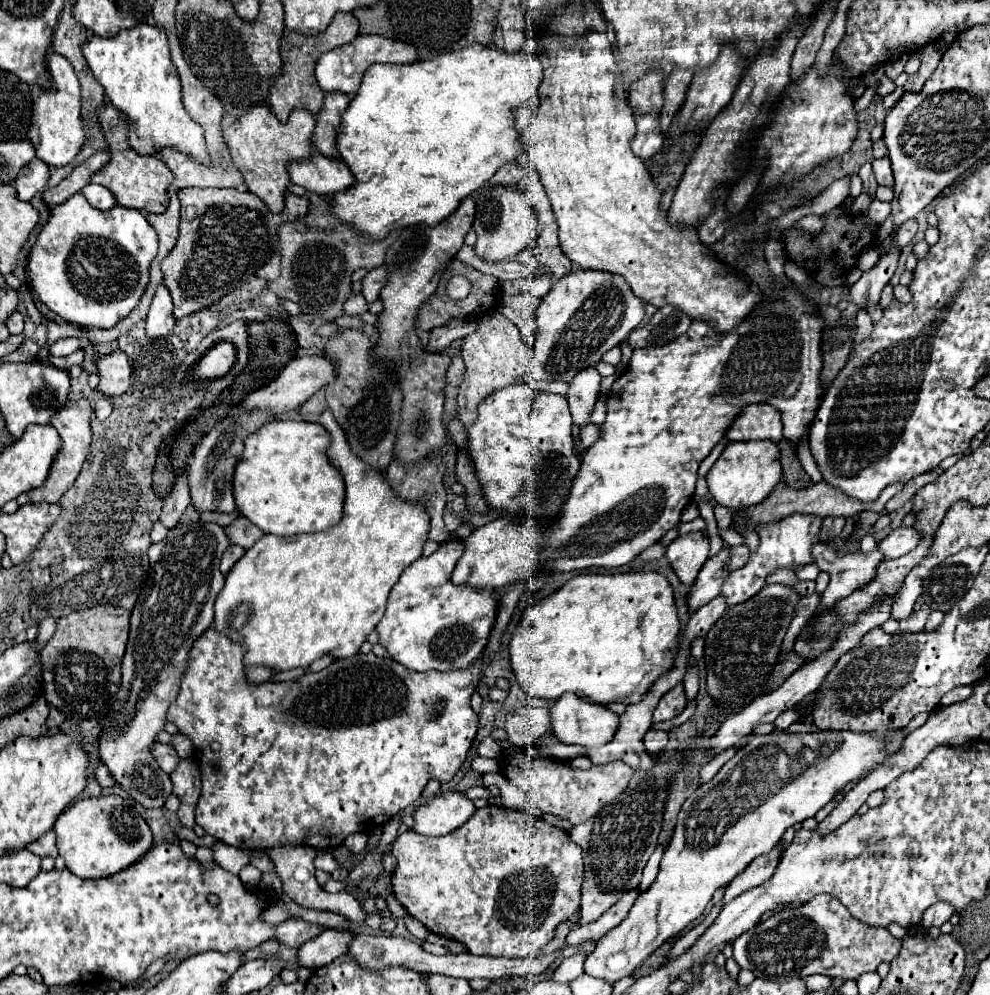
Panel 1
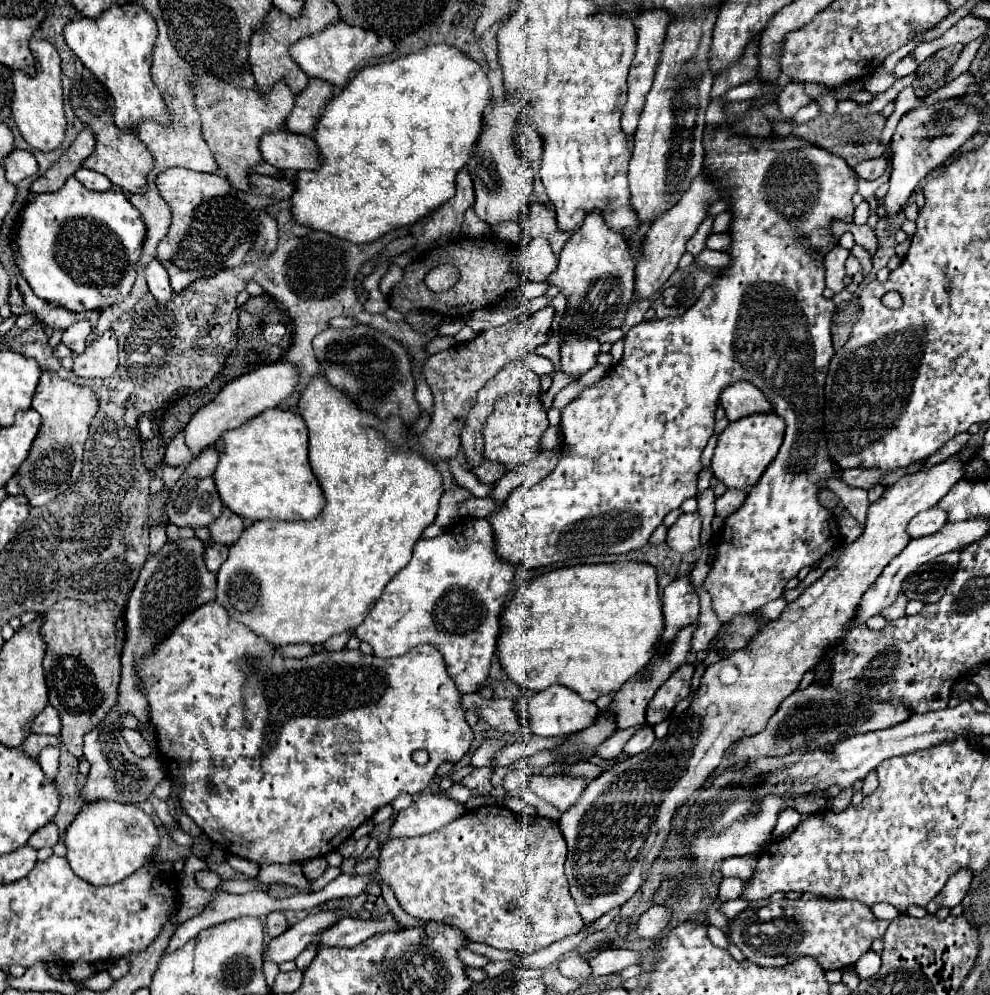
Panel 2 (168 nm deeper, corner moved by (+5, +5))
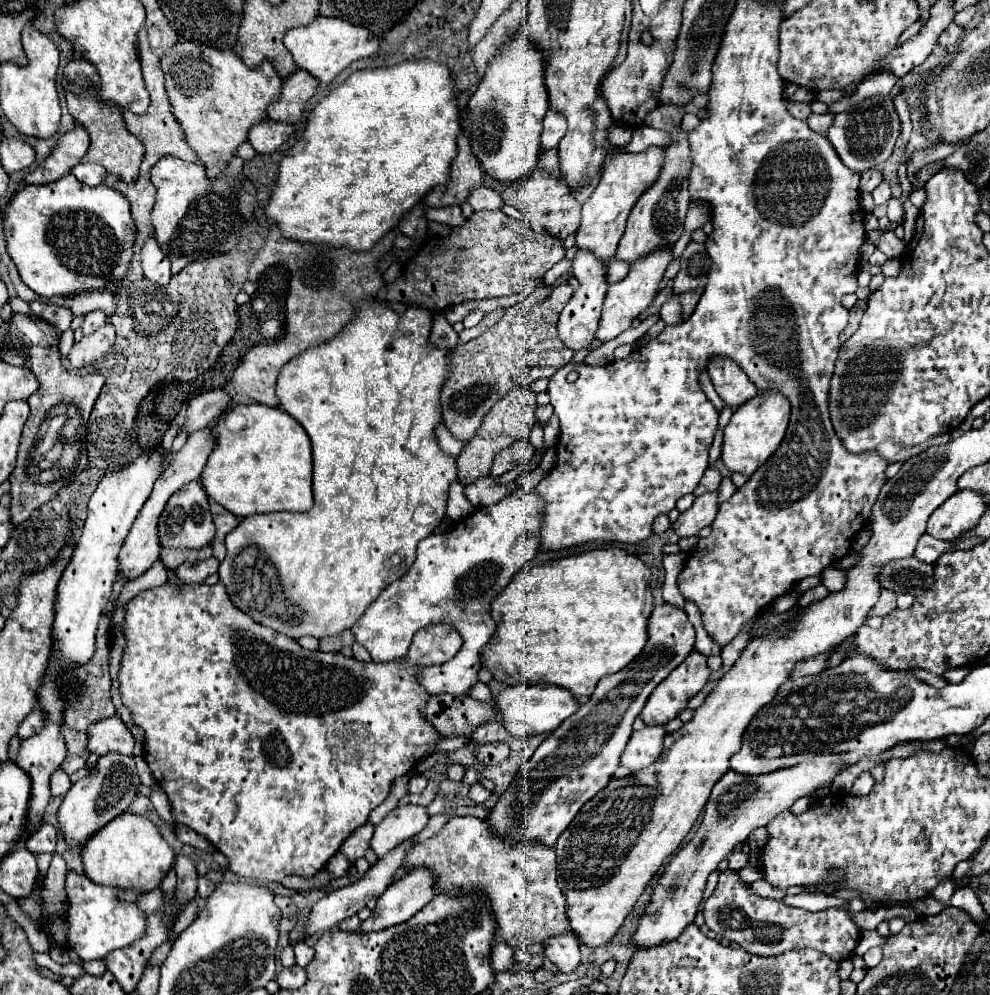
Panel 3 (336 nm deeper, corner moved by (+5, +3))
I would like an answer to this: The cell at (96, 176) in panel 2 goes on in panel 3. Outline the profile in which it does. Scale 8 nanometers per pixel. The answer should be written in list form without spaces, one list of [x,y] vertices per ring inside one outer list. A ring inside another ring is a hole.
[[[76,164],[72,168],[72,174],[82,182],[82,184],[88,184],[88,186],[100,186],[104,184],[106,180],[106,170],[104,166],[100,164]]]

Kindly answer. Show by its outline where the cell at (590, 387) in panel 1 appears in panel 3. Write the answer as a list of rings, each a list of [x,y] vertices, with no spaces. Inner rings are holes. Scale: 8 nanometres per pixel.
[[[578,250],[574,260],[572,260],[572,272],[574,272],[576,280],[580,282],[580,288],[574,292],[574,296],[570,298],[570,302],[562,310],[560,320],[558,320],[558,332],[560,332],[562,342],[576,352],[584,350],[594,340],[594,332],[598,328],[600,310],[604,304],[606,288],[608,288],[608,284],[604,282],[606,270],[608,268],[604,266],[604,262],[600,262],[598,258],[592,258],[592,254],[588,254],[588,250]]]

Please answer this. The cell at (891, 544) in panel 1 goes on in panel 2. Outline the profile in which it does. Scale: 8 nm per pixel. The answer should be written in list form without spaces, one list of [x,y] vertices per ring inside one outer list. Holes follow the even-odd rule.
[[[930,508],[910,520],[908,534],[910,534],[910,538],[930,536],[930,534],[936,534],[944,524],[946,524],[946,512],[940,508]]]

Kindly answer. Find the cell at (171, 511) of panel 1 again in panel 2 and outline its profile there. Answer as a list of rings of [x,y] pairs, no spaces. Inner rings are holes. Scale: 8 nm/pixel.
[[[178,434],[178,436],[168,444],[168,448],[166,448],[164,464],[166,464],[166,466],[172,466],[172,468],[184,468],[190,460],[192,460],[192,454],[190,454],[188,448],[186,448],[184,436]]]

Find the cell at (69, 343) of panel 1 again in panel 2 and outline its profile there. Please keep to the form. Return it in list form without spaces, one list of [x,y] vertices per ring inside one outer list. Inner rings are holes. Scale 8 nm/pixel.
[[[82,320],[82,322],[76,322],[74,326],[70,326],[64,334],[62,334],[62,344],[66,344],[72,352],[84,352],[84,340],[86,336],[92,332],[90,328],[90,322],[88,320]]]

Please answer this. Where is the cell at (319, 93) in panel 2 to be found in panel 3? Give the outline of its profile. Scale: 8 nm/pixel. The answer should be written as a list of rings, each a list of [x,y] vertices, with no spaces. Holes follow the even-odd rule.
[[[294,70],[288,78],[284,78],[280,96],[272,104],[268,104],[268,110],[266,110],[268,118],[276,122],[296,124],[300,120],[300,114],[306,102],[314,94],[316,84],[318,84],[316,78],[312,78],[308,72]]]

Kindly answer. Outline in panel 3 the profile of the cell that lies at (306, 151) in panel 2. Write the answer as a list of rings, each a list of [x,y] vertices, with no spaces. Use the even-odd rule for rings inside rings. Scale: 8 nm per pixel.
[[[264,118],[262,122],[254,124],[248,132],[248,140],[254,146],[258,154],[268,154],[274,152],[282,146],[284,140],[294,132],[292,124],[286,122],[272,122],[270,118]]]

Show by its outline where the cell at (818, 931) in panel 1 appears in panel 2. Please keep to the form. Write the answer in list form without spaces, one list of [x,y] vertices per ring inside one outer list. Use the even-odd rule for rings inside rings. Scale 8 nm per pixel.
[[[780,900],[742,910],[730,924],[730,938],[748,958],[748,962],[764,968],[782,968],[792,960],[816,958],[824,970],[840,970],[856,964],[872,942],[882,938],[888,928],[886,920],[878,920],[872,910],[860,902],[850,900]]]

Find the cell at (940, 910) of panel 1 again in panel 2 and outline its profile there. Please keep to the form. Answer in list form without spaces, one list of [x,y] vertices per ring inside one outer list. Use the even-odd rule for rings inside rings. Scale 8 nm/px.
[[[968,870],[956,872],[956,874],[952,876],[952,880],[948,880],[948,884],[944,886],[944,892],[940,892],[940,896],[936,896],[936,900],[932,900],[932,902],[926,906],[926,910],[928,910],[930,914],[936,914],[936,912],[938,912],[940,908],[944,908],[944,906],[946,906],[946,908],[958,906],[958,904],[962,902],[964,894],[966,894],[970,882],[972,882],[972,872],[968,872]]]

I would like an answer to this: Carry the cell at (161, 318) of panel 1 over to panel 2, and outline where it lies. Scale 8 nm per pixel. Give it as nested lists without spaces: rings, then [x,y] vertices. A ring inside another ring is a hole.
[[[152,260],[146,266],[146,280],[148,280],[150,294],[154,296],[154,300],[158,304],[166,304],[172,298],[172,288],[170,288],[168,272],[166,272],[166,268],[158,260]]]

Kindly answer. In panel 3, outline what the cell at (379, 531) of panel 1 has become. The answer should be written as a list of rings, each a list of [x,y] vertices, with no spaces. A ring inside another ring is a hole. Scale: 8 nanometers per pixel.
[[[374,298],[358,300],[354,318],[340,330],[340,334],[336,334],[334,338],[330,338],[324,344],[318,344],[314,348],[300,352],[296,358],[292,358],[292,362],[286,362],[280,368],[280,374],[276,378],[276,396],[280,400],[280,408],[302,424],[302,428],[306,430],[306,434],[310,436],[310,442],[312,442],[314,504],[308,512],[270,512],[270,514],[248,516],[226,538],[228,554],[220,562],[220,568],[218,568],[220,580],[224,582],[232,602],[240,610],[250,614],[256,622],[270,626],[270,628],[274,628],[290,638],[296,638],[296,640],[302,636],[324,638],[324,636],[340,634],[342,630],[350,628],[356,622],[356,618],[360,618],[364,614],[364,610],[368,608],[368,604],[372,604],[376,600],[380,590],[384,590],[390,582],[394,582],[406,574],[408,564],[412,566],[412,562],[414,562],[416,544],[422,538],[430,536],[434,532],[434,528],[442,522],[442,518],[446,516],[448,490],[450,490],[450,484],[456,480],[458,468],[456,468],[456,458],[448,456],[440,450],[438,440],[436,440],[436,428],[444,420],[442,406],[440,406],[440,390],[442,390],[444,382],[448,380],[448,374],[450,374],[448,368],[450,368],[452,352],[456,350],[456,346],[450,350],[436,348],[434,344],[430,344],[430,330],[432,330],[432,312],[422,308],[422,306],[408,304],[406,310],[402,314],[398,314],[384,300],[374,300]],[[422,508],[428,512],[428,518],[420,518]],[[276,582],[282,586],[280,598],[276,598]],[[290,620],[298,620],[298,622],[294,624]]]

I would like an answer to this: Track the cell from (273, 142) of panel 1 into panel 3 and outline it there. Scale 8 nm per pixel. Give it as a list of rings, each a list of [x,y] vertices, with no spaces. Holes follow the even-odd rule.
[[[180,38],[176,46],[168,48],[166,56],[162,58],[162,70],[166,76],[164,86],[172,104],[172,114],[180,124],[188,146],[198,154],[200,162],[204,164],[208,178],[216,178],[220,170],[226,168],[226,160],[230,160],[236,154],[236,148],[248,140],[246,136],[250,126],[258,124],[264,118],[266,106],[278,98],[282,86],[282,78],[276,74],[270,62],[248,68],[232,48],[216,50],[212,46],[200,46],[200,42],[186,42],[186,38]]]

